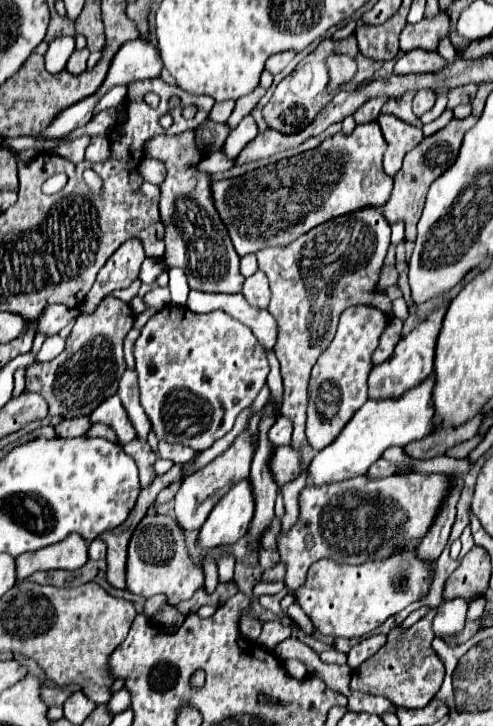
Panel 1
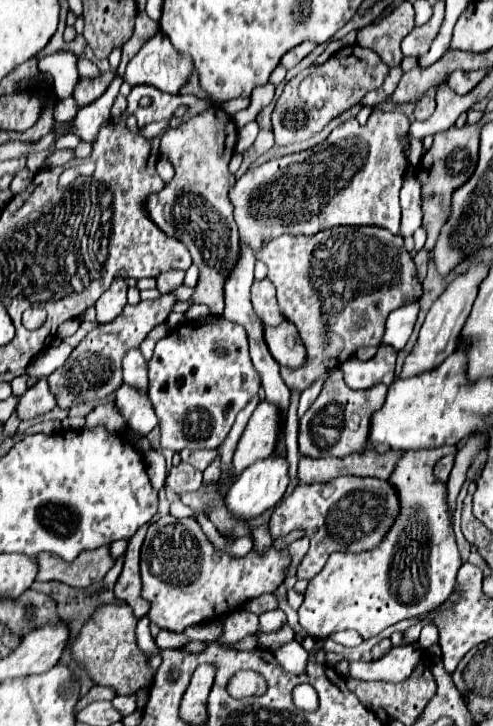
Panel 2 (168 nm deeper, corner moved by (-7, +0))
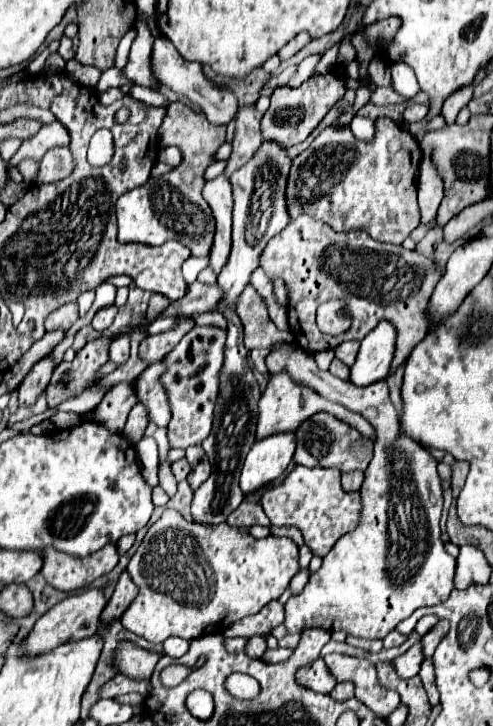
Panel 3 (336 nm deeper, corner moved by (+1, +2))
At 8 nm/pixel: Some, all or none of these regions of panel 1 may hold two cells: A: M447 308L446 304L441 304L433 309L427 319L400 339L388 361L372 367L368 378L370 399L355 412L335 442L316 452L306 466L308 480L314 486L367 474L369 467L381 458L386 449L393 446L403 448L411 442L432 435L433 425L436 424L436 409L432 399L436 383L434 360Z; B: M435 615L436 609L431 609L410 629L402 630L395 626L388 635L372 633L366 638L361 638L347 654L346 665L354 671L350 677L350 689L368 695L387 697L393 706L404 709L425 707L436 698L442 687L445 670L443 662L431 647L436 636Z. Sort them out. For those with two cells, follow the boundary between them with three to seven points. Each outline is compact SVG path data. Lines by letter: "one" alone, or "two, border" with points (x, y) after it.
A: two, border (433, 371), (415, 386), (406, 389), (400, 394), (391, 395), (387, 398), (370, 399)
B: two, border (388, 635), (386, 641), (355, 671)

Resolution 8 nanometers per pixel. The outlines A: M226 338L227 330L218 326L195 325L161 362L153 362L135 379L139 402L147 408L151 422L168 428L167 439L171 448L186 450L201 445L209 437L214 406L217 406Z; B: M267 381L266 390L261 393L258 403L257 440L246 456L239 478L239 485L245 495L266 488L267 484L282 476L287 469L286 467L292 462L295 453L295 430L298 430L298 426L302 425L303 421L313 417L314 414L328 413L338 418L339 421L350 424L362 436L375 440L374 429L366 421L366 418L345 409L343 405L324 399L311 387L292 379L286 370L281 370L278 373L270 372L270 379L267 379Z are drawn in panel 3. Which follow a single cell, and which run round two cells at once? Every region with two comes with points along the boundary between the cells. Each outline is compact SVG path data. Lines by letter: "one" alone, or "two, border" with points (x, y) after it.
A: two, border (161, 362), (166, 367), (159, 379), (166, 391), (166, 401), (170, 407), (168, 427)
B: two, border (294, 432), (276, 432), (257, 440)

